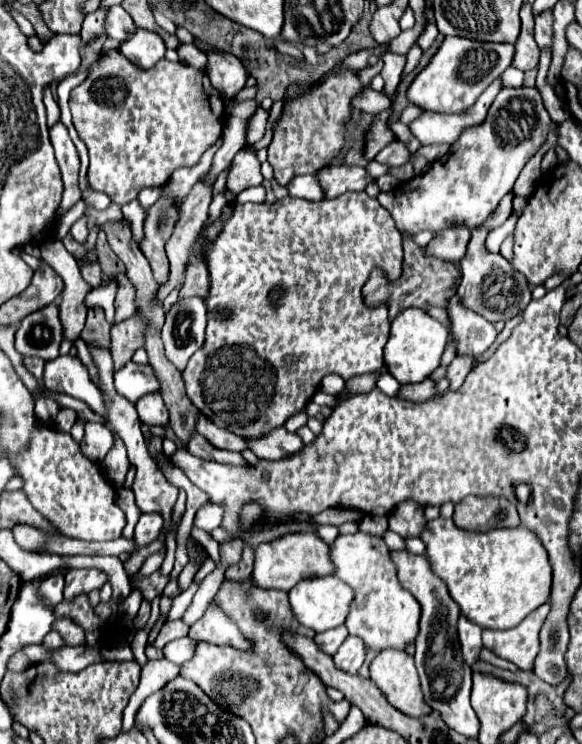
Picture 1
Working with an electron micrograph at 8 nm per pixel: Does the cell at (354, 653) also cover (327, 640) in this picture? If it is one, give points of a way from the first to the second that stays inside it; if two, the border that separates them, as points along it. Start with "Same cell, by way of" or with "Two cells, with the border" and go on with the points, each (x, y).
Two cells, with the border (332, 656), (334, 656), (334, 653), (338, 652), (340, 645), (342, 645), (342, 643), (346, 640), (346, 637), (348, 637), (349, 634)

